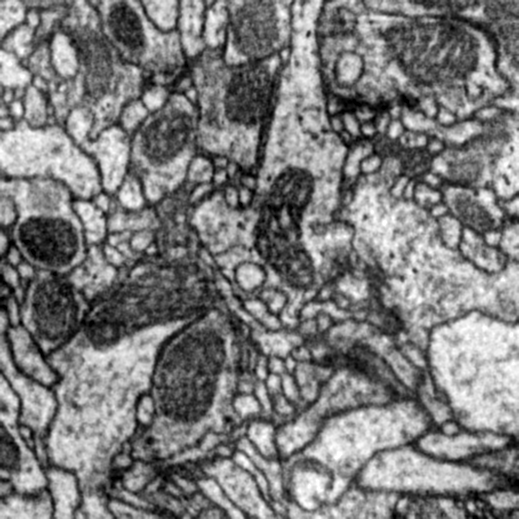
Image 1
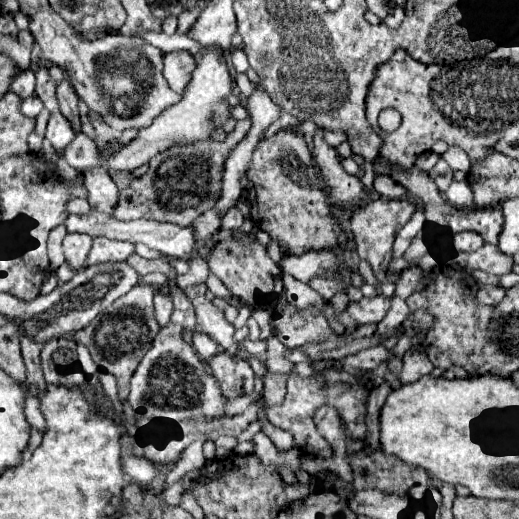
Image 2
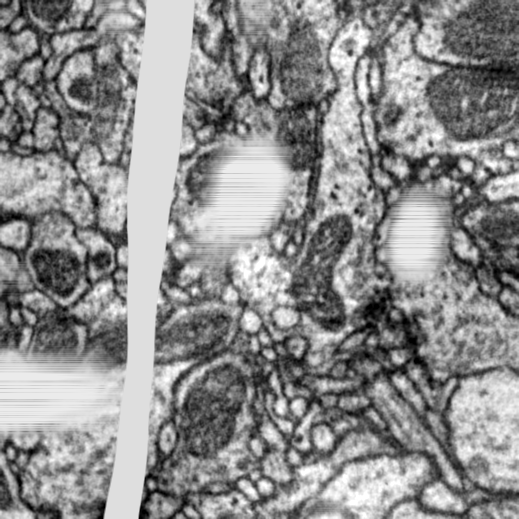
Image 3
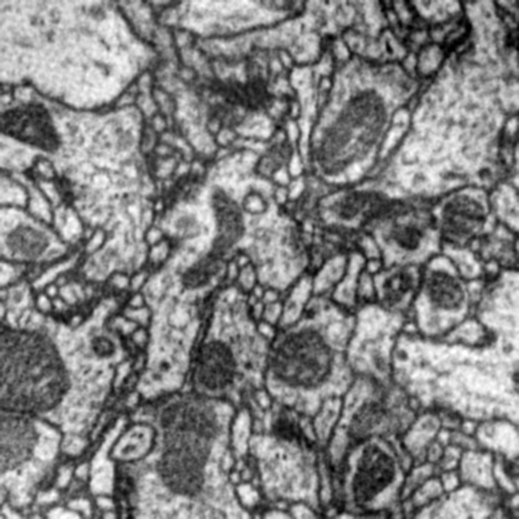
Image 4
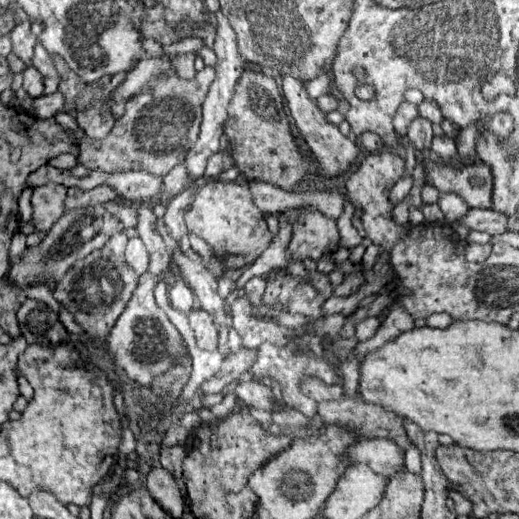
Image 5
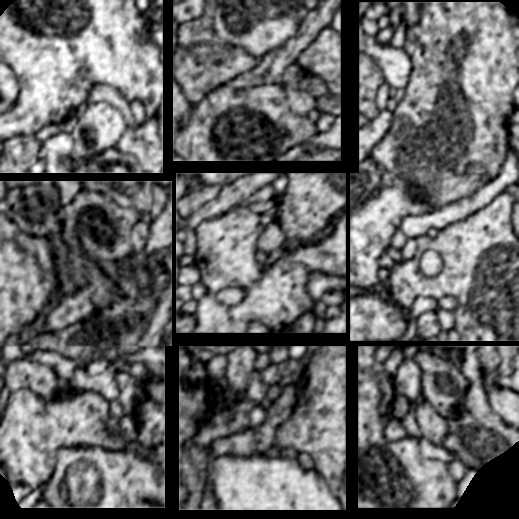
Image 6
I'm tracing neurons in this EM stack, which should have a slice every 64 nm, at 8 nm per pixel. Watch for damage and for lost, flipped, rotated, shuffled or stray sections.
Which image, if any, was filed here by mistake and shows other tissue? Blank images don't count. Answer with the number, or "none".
none

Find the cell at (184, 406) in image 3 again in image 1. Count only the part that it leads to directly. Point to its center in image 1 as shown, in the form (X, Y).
(199, 374)

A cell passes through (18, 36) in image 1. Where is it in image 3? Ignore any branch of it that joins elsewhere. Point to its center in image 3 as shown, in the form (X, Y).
(32, 71)

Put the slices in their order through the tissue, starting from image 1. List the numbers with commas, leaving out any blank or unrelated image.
1, 3, 4, 6, 5, 2

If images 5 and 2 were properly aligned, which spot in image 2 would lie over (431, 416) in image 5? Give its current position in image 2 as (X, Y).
(447, 466)

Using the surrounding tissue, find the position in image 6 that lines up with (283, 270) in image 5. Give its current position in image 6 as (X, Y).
(240, 310)

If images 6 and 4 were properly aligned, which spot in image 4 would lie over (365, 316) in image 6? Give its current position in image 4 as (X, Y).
(129, 257)

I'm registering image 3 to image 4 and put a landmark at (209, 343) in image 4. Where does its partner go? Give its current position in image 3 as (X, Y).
(309, 166)

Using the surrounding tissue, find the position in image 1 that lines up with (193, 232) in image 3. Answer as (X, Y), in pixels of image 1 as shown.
(149, 194)

